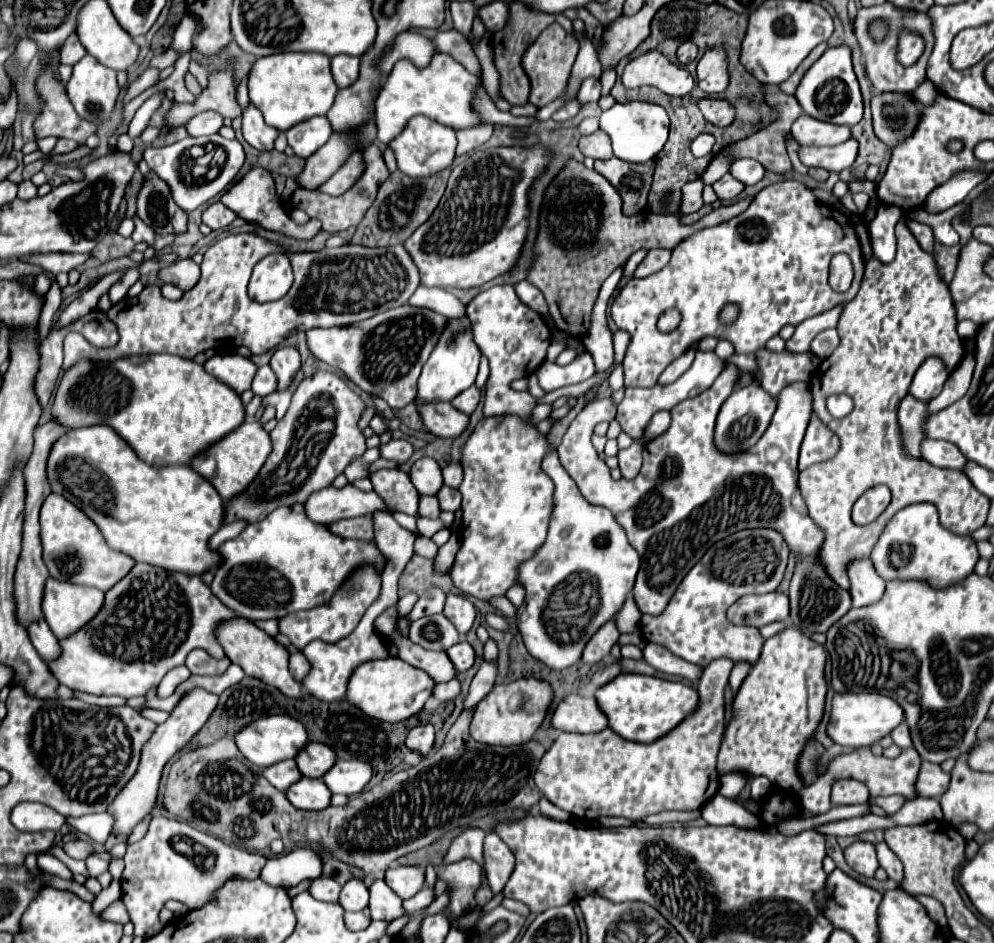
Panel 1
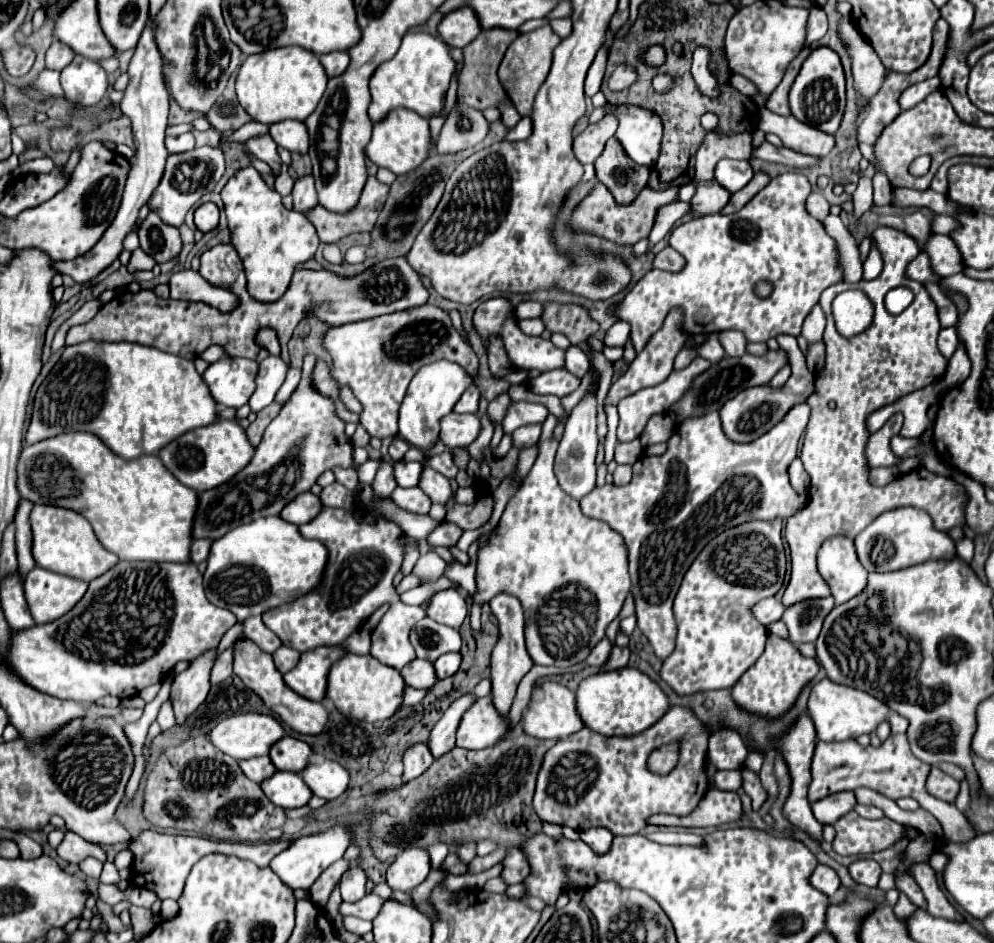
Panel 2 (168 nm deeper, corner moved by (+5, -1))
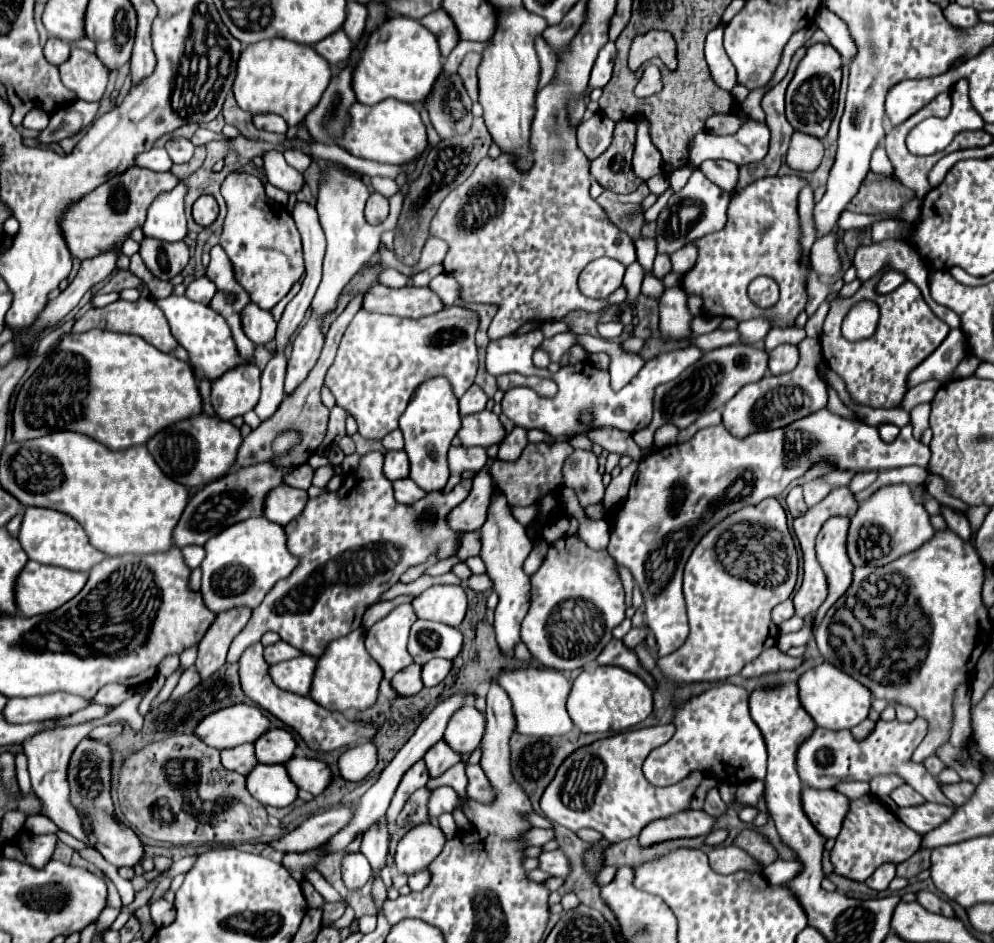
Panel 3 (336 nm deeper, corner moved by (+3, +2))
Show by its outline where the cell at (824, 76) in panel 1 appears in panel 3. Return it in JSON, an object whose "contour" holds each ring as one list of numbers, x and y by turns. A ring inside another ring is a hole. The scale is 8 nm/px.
{"contour":[[816,43,808,47,786,91,786,117,796,131,802,131,820,139,828,133,838,107,840,79,842,79,840,53,830,43]]}

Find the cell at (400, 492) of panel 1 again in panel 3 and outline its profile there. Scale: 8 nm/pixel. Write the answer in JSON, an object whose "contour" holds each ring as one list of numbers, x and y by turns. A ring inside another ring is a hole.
{"contour":[[372,451,364,455,358,469,344,481,344,485,336,493,324,493,316,499,310,499,302,515,286,525,288,549,290,553,300,557,300,565,292,571,290,577,278,581,268,593,268,597,264,597,264,603,260,603,252,611,248,625,234,637,226,663,238,663,244,649,258,643,266,631,276,631,282,641,290,643,292,647,302,649,306,655,320,657,330,641,346,637,350,631,362,625,364,611,374,605,380,595,388,591,408,567,426,561,426,557,434,549,438,549,440,559,446,559,454,553,456,531,448,529,446,515,456,503,468,497,472,479,462,479,448,495,430,493,414,505,402,505,394,499,392,481,384,477,382,465,384,453]]}

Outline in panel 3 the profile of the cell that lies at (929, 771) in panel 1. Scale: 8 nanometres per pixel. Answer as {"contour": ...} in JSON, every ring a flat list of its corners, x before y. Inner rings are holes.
{"contour":[[960,781,960,783,946,783,940,785,940,789,944,791,944,795,954,803,954,805,962,805,964,801,968,801,968,797,974,793,974,785,968,781]]}

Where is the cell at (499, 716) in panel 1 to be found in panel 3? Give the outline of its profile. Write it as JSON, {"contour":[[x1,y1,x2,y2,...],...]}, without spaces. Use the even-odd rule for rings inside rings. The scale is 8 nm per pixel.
{"contour":[[462,705,448,721,448,727,444,731,444,739,456,753,468,755,472,753,486,731,486,715,478,711,474,705]]}

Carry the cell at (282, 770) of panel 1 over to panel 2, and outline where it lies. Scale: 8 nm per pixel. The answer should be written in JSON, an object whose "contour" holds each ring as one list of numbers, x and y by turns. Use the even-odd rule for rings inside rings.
{"contour":[[256,756,250,760,242,760,242,762,238,760,238,766,242,768,244,776,254,780,254,782,262,782,266,776,272,776,276,770,268,756]]}

